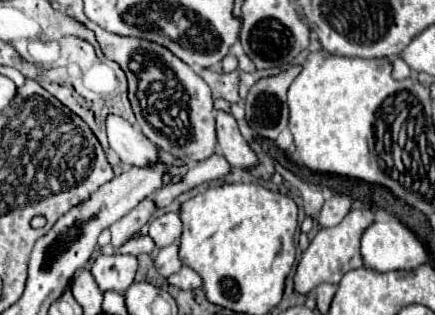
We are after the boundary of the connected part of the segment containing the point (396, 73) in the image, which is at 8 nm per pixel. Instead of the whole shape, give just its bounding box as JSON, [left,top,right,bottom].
[391,57,411,79]

